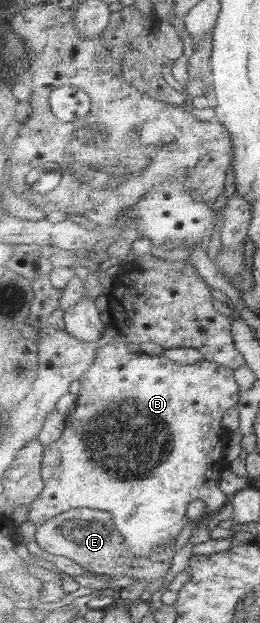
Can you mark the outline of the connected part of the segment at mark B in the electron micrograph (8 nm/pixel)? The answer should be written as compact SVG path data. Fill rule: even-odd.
M109 342L101 347L97 352L96 359L89 367L89 371L80 379L81 388L78 394L78 404L73 413L67 415L65 428L60 438L48 445L44 452L44 460L42 463L42 476L45 482L43 493L29 506L28 520L36 525L43 525L49 518L53 518L63 512L75 508L88 507L101 511L109 511L115 519L117 529L121 531L125 543L129 545L129 551L135 557L149 557L157 547L169 545L171 541L175 541L181 531L185 529L185 525L192 521L187 517L187 507L191 501L200 499L207 507L206 514L213 516L218 513L221 506L226 504L230 498L219 489L219 481L221 481L221 473L227 469L225 462L225 451L230 444L231 437L229 432L221 425L221 419L225 415L225 411L235 408L239 401L239 385L235 381L235 373L233 368L224 366L206 360L204 357L195 364L179 365L171 359L161 355L148 355L142 351L136 350L130 344Z

